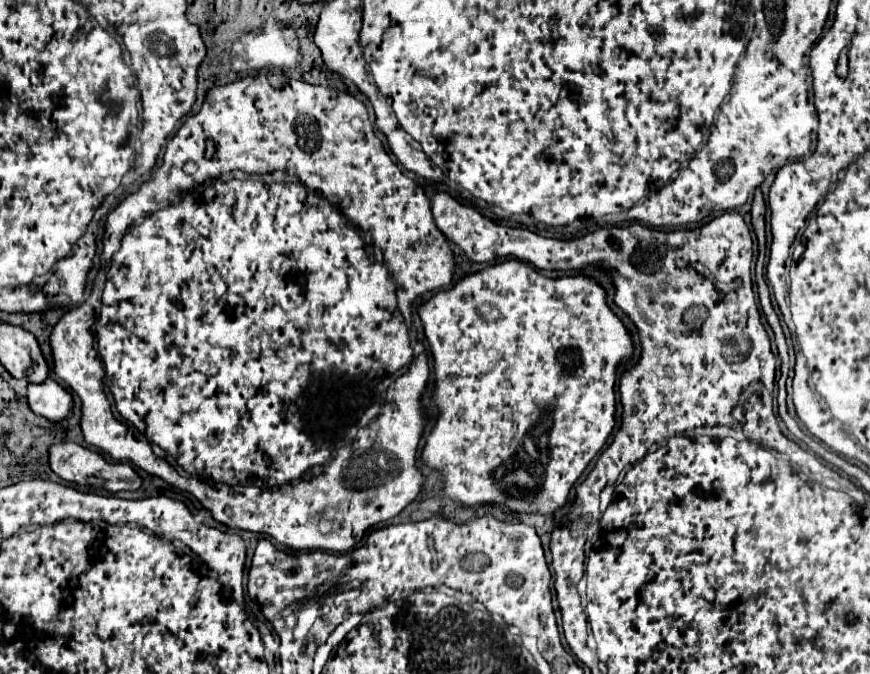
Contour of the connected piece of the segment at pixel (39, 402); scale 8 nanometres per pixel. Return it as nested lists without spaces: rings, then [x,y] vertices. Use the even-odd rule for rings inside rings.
[[[50,377],[44,383],[28,383],[26,397],[30,409],[50,421],[62,421],[72,411],[70,393]]]

